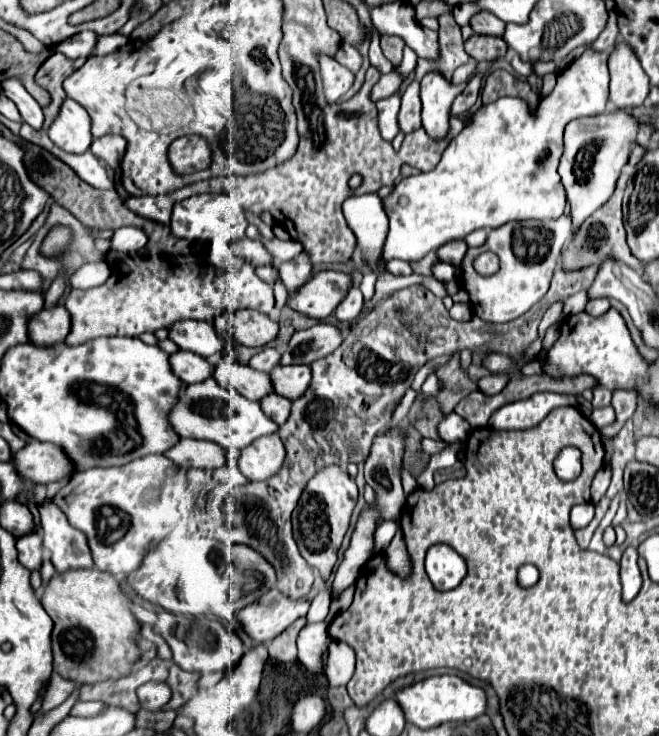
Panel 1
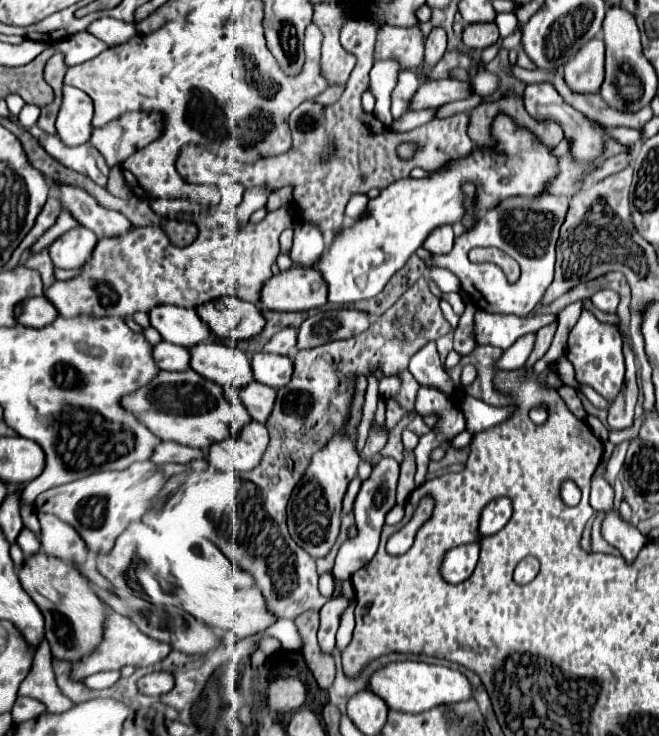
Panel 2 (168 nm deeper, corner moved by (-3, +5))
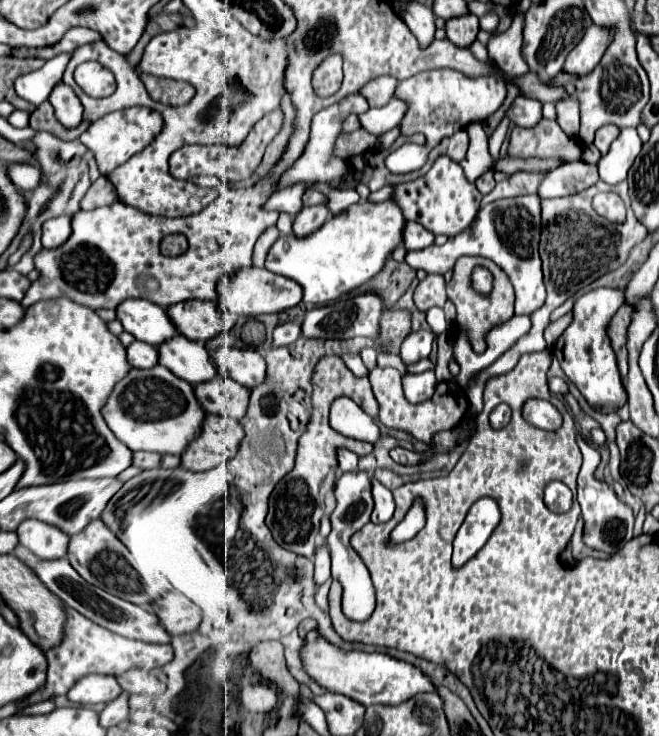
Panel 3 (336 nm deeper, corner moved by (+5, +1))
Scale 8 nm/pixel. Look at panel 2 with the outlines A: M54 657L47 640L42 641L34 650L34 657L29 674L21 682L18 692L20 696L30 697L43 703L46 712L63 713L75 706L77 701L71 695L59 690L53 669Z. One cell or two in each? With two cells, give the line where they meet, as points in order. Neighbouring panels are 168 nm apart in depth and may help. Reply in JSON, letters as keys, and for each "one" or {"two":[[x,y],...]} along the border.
{"A":"one"}

